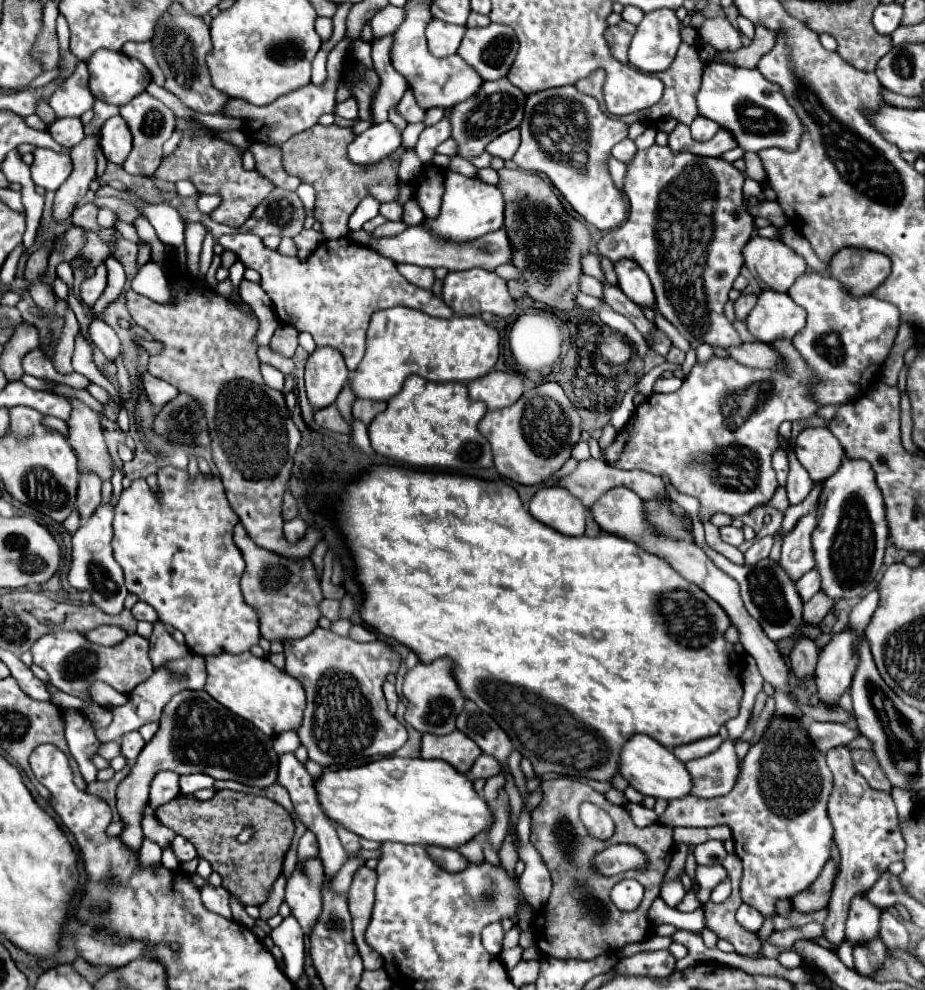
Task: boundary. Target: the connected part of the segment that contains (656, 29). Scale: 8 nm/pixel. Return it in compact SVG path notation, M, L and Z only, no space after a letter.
M670 9L644 15L632 39L628 57L634 67L646 73L666 71L674 61L680 39L680 21Z

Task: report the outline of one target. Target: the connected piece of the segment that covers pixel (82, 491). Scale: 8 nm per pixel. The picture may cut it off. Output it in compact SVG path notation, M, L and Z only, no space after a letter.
M90 473L80 475L76 511L80 513L82 521L88 519L88 517L92 517L92 513L100 505L100 489L102 489L102 481L98 481L96 475L90 475Z

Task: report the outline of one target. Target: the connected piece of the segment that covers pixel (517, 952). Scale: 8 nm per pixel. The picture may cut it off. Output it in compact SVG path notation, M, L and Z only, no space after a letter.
M520 945L514 947L514 949L506 949L506 951L502 951L500 961L504 963L504 967L506 967L508 971L520 963L520 959L522 959L522 951L524 951L524 949L522 949Z

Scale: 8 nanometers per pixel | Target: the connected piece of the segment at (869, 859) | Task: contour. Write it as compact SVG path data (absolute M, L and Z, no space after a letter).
M834 747L826 753L826 763L834 775L834 787L828 801L828 815L834 827L834 841L840 849L840 871L832 889L828 917L824 921L824 939L828 939L834 949L844 941L848 905L856 893L868 891L882 875L890 863L904 859L906 843L902 839L896 807L890 793L876 791L868 781L854 769L850 751L846 747Z

